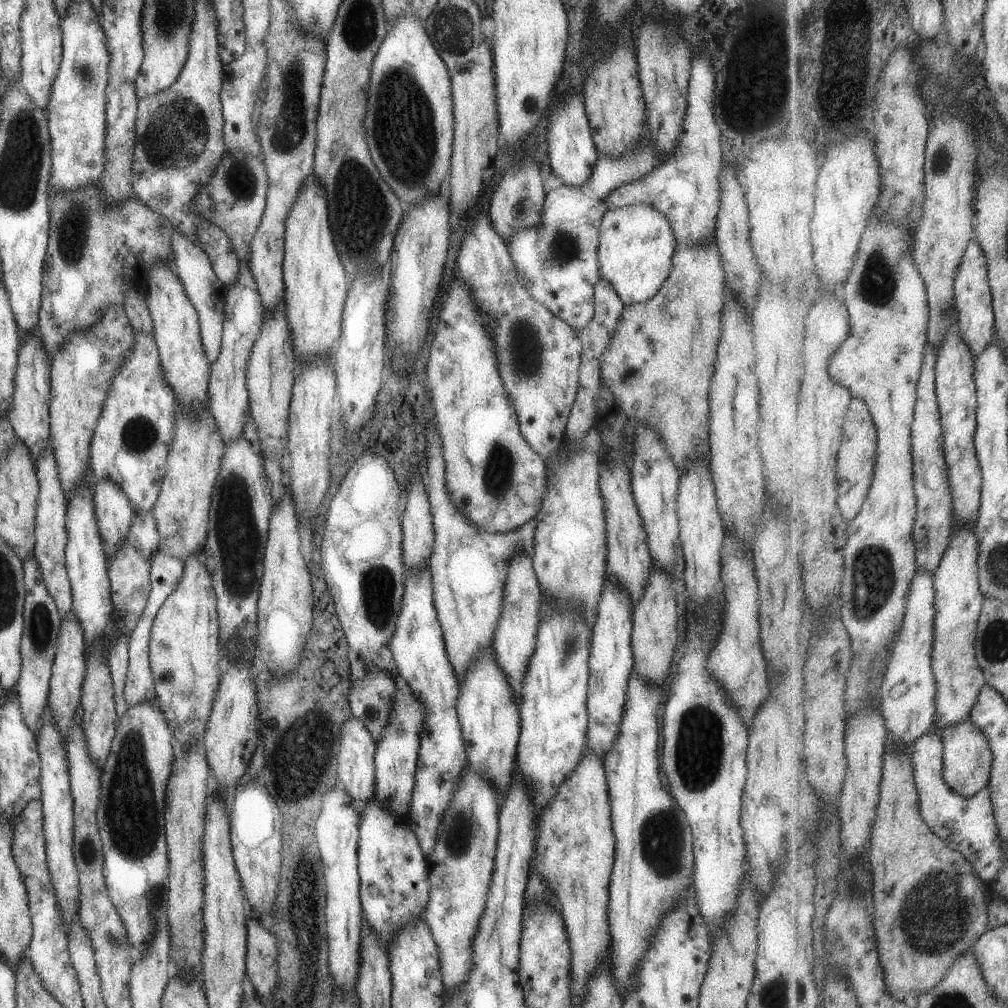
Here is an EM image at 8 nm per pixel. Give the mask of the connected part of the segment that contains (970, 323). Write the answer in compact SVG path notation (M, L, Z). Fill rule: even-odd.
M977 238L971 239L968 244L954 285L954 305L958 310L957 322L961 328L962 338L969 345L970 351L977 360L997 340L989 260Z

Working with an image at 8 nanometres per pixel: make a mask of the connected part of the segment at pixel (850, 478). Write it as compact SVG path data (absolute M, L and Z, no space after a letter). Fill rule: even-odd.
M854 397L847 411L843 427L841 447L838 452L838 507L848 522L862 511L874 482L874 470L878 456L878 428L867 403Z

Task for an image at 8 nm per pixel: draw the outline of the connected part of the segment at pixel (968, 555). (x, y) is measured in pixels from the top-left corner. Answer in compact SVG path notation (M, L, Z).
M976 524L971 529L962 527L954 532L950 547L942 560L941 566L934 572L937 608L935 617L934 636L934 675L938 682L937 716L934 724L941 729L946 729L969 720L983 687L987 686L986 673L978 663L974 642L978 638L978 622L984 608L985 597L978 577L978 546L979 539L976 532Z

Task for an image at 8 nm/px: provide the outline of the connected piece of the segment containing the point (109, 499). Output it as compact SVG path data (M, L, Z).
M109 479L98 480L92 490L98 535L103 552L109 558L124 541L135 512L123 491Z

